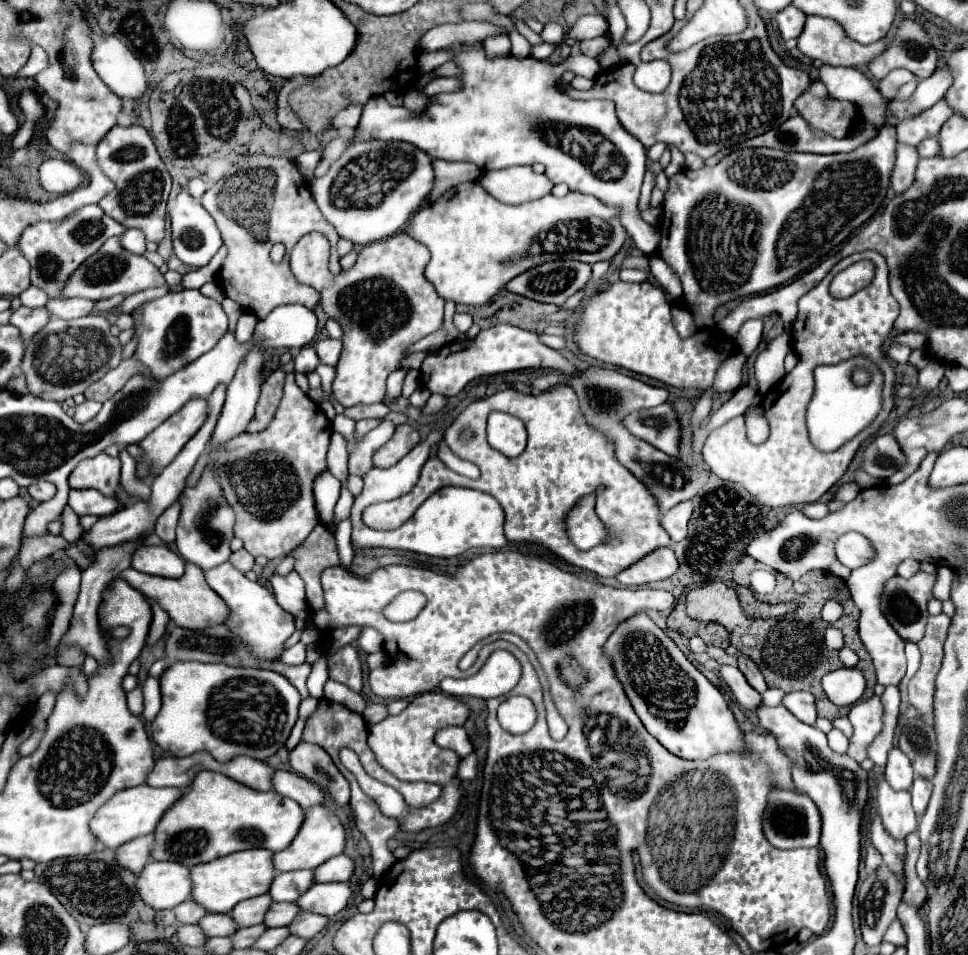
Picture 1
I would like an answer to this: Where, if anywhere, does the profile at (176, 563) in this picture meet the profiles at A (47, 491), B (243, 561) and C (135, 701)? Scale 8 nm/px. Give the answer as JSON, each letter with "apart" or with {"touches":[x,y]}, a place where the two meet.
{"A":"apart","B":"apart","C":"apart"}

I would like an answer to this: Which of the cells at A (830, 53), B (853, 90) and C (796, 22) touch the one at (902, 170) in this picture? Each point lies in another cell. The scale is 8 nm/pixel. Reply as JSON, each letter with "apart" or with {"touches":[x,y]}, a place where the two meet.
{"A":"apart","B":"apart","C":"apart"}

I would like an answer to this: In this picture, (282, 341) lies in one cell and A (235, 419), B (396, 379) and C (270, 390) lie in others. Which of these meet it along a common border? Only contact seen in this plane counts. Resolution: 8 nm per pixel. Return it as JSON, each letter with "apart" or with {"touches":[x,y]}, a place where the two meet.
{"A":{"touches":[261,350]},"B":"apart","C":"apart"}

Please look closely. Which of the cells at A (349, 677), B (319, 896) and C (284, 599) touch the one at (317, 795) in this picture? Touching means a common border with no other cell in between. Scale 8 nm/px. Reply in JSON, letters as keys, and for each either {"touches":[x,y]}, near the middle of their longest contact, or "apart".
{"A":"apart","B":"apart","C":"apart"}

